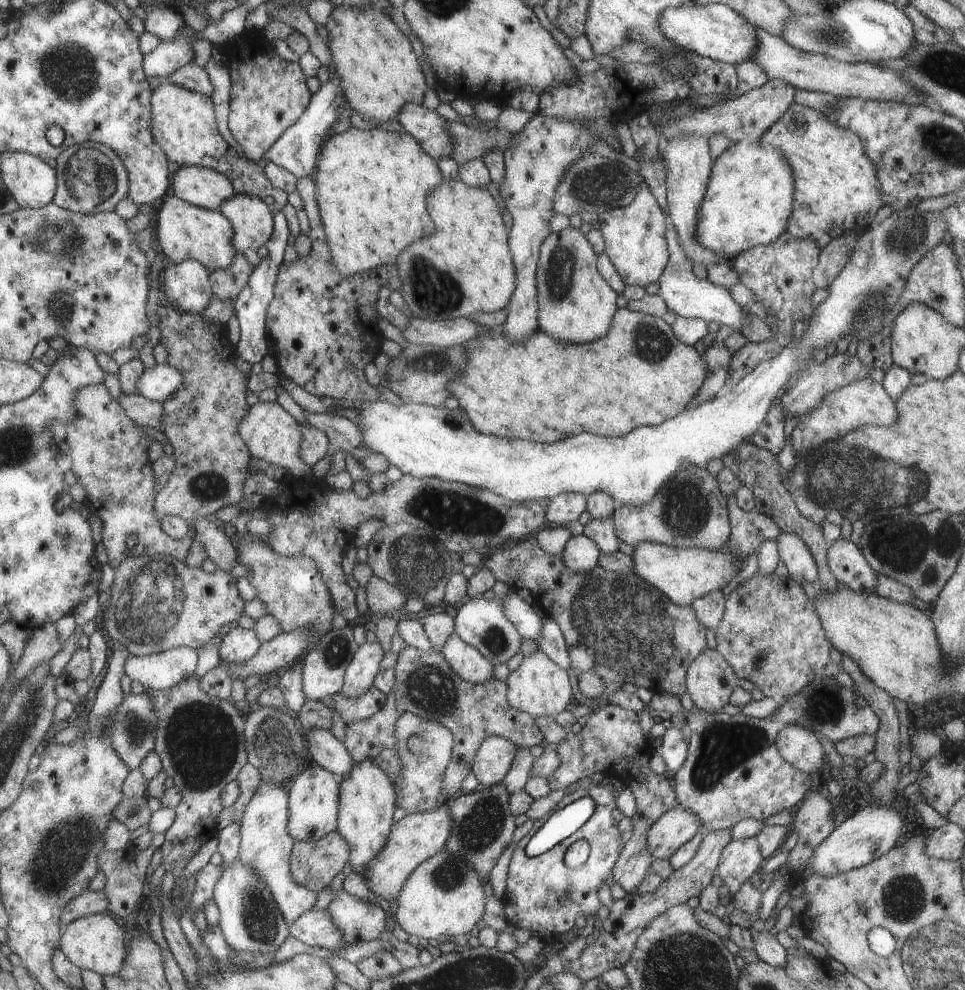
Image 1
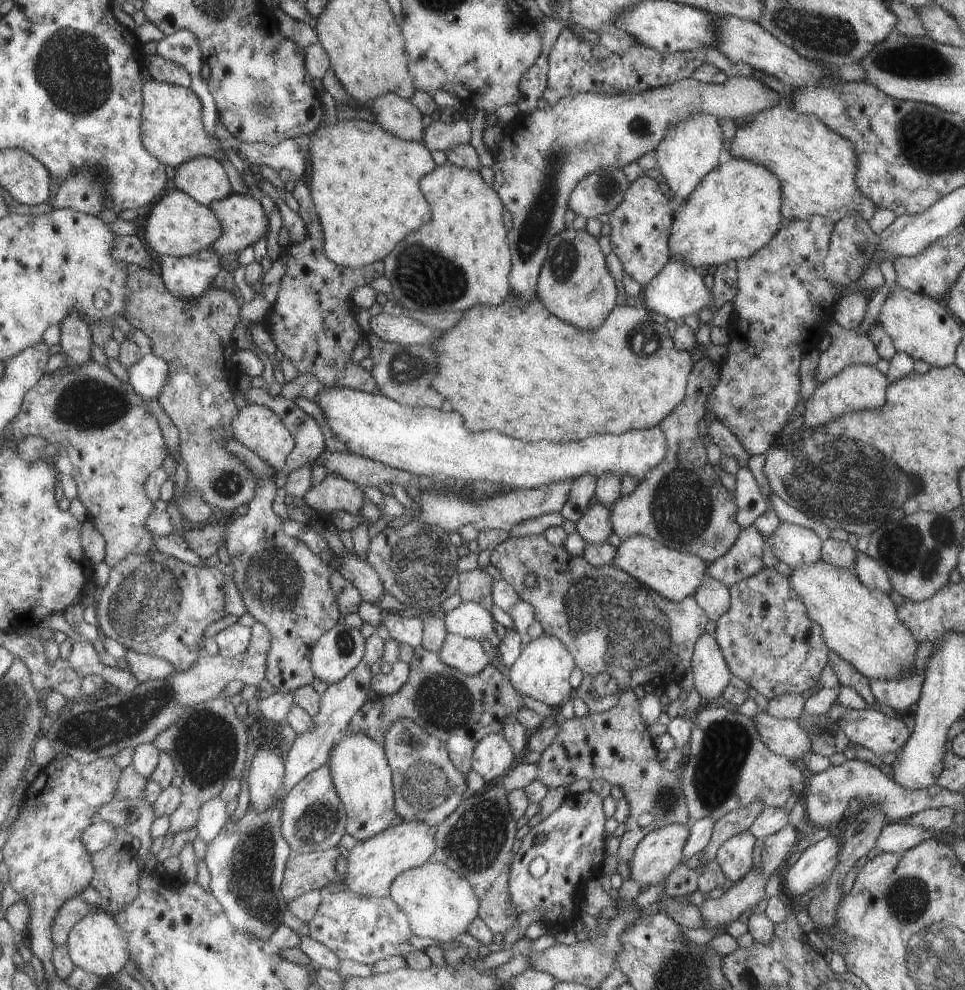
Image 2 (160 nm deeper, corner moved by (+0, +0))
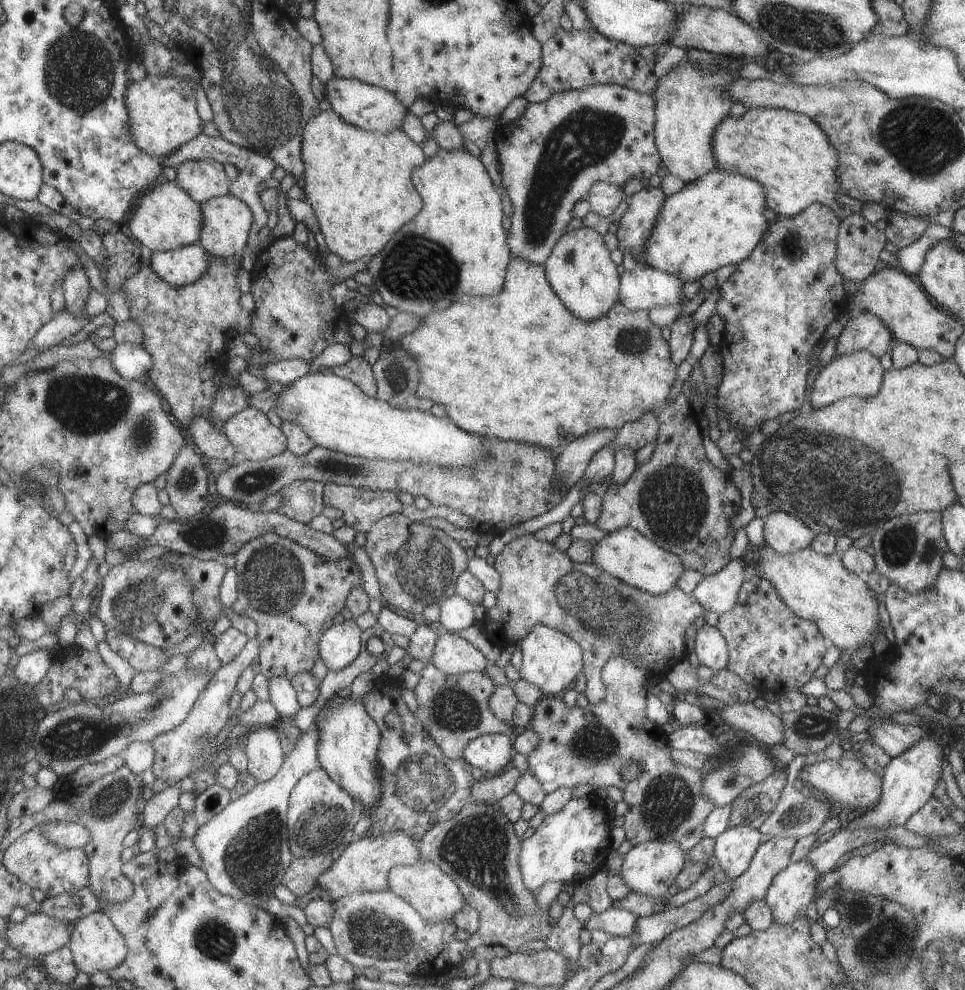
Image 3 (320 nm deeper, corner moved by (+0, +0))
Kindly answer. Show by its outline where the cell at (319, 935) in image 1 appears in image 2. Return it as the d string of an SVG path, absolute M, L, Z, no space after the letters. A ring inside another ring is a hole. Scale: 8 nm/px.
M323 892L322 900L317 906L313 918L306 922L307 936L313 942L323 944L339 960L350 959L360 964L373 965L390 956L407 956L414 948L409 944L413 932L406 920L406 915L399 910L390 896L387 898L360 897L352 893Z

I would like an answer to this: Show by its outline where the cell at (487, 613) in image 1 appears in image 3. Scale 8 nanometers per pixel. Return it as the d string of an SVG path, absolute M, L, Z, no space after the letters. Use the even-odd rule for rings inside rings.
M457 594L441 602L440 606L439 618L436 620L447 631L462 630L475 622L471 604Z

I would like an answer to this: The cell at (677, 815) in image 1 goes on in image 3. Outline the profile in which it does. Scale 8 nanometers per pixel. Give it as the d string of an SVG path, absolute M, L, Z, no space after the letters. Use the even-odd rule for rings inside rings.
M649 840L633 846L622 856L623 863L618 876L629 891L645 894L651 898L660 898L668 893L668 888L682 873L687 860L687 854L679 847L677 842L664 842L663 840Z

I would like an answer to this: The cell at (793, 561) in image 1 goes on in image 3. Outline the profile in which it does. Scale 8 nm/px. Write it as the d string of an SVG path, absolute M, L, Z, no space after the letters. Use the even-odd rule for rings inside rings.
M772 509L764 521L763 541L775 554L793 554L809 548L816 536L801 520L782 511Z

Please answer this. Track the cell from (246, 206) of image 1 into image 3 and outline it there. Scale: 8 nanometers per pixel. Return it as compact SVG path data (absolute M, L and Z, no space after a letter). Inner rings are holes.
M231 194L211 198L201 202L203 230L198 243L209 256L231 257L238 255L245 247L247 235L252 223L249 206L242 199L235 198Z

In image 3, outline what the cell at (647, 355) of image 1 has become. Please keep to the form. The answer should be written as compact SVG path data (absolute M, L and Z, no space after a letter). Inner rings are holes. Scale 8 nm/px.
M511 258L511 266L507 270L505 285L502 292L495 296L459 298L459 302L447 306L447 310L439 310L439 314L431 313L421 320L421 326L417 326L413 332L403 334L396 344L405 348L409 354L418 360L419 369L422 371L422 378L418 384L417 396L421 399L428 399L432 403L441 404L445 409L445 415L457 424L461 430L475 432L475 435L489 436L489 438L511 438L517 442L537 444L545 449L558 451L568 446L575 438L589 434L593 430L615 430L626 425L627 422L635 422L647 412L656 416L657 412L665 407L668 394L675 381L677 364L671 359L669 343L661 336L661 330L649 320L648 312L644 309L633 310L623 306L622 303L615 303L610 312L603 318L595 321L585 322L575 318L570 311L567 311L561 300L550 284L547 283L546 274L542 267L535 266L527 260Z

